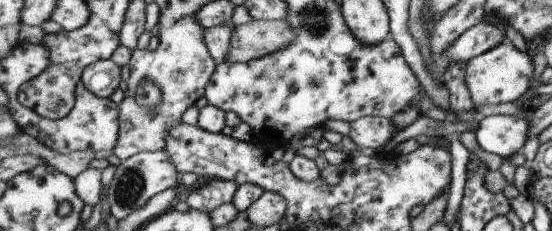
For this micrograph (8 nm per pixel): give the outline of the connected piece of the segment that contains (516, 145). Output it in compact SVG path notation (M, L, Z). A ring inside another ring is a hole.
M490 115L481 118L476 132L478 145L502 159L521 153L530 133L527 115Z

